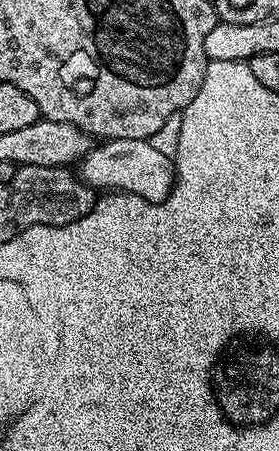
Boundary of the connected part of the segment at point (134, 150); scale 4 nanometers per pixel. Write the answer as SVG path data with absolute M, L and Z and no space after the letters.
M109 139L101 142L79 161L78 169L79 178L92 188L104 193L123 193L148 203L161 203L176 184L173 157L155 150L146 139Z

